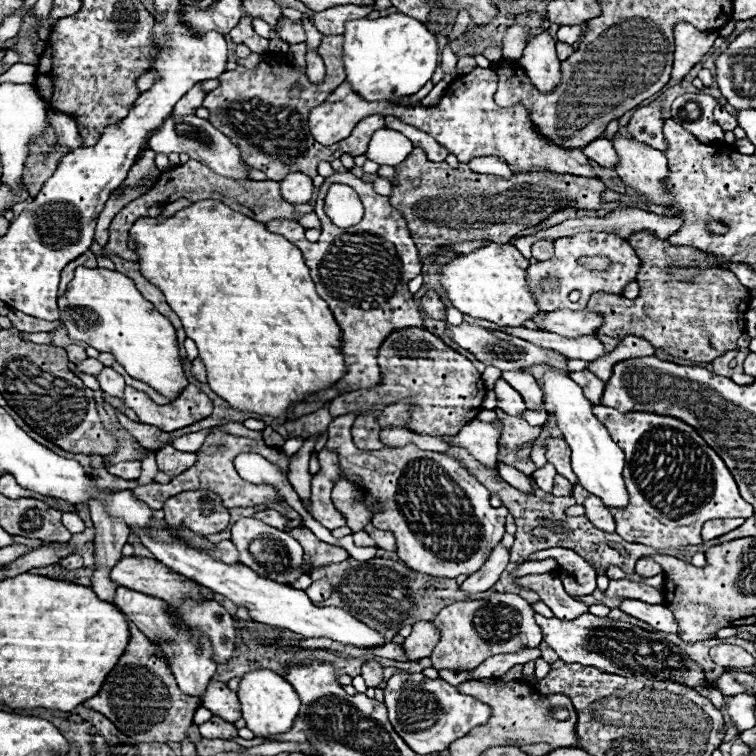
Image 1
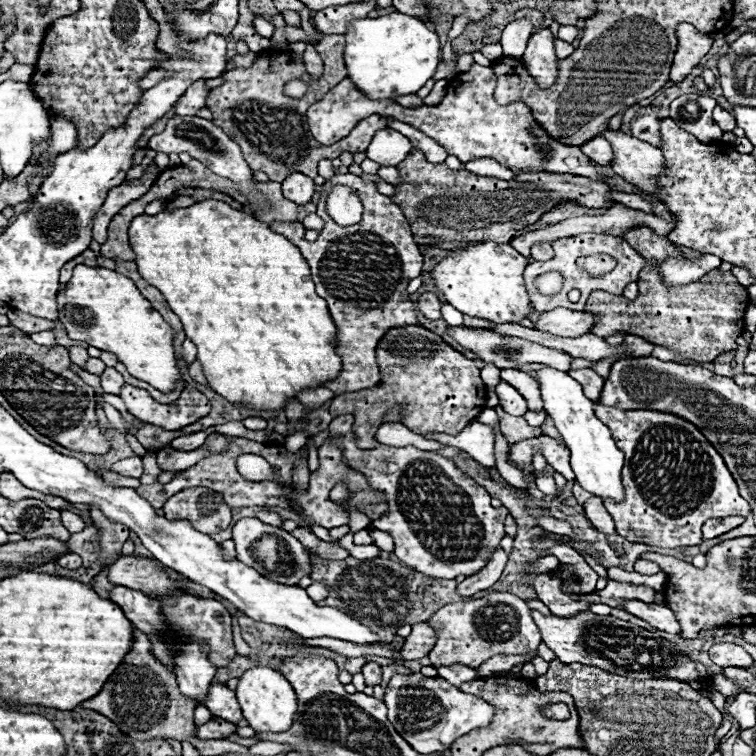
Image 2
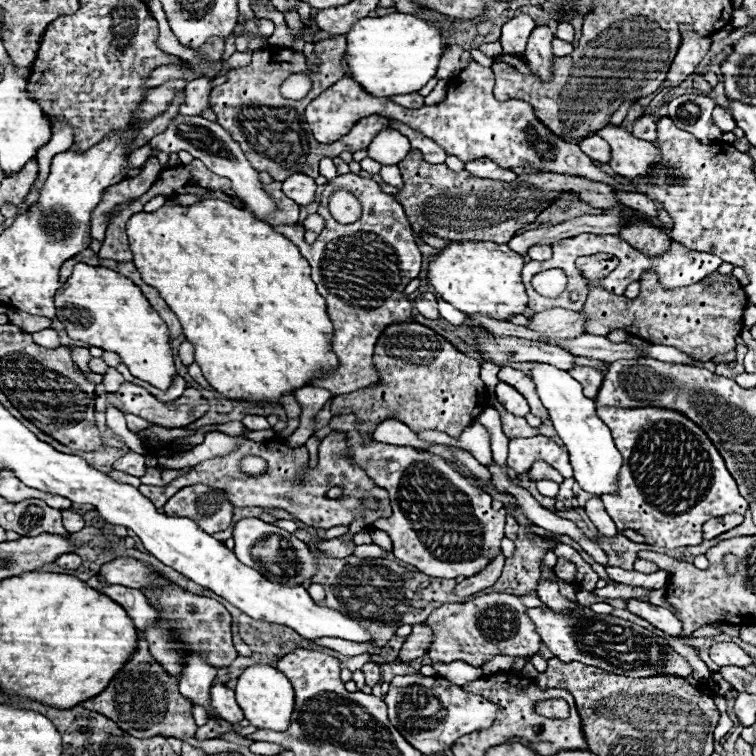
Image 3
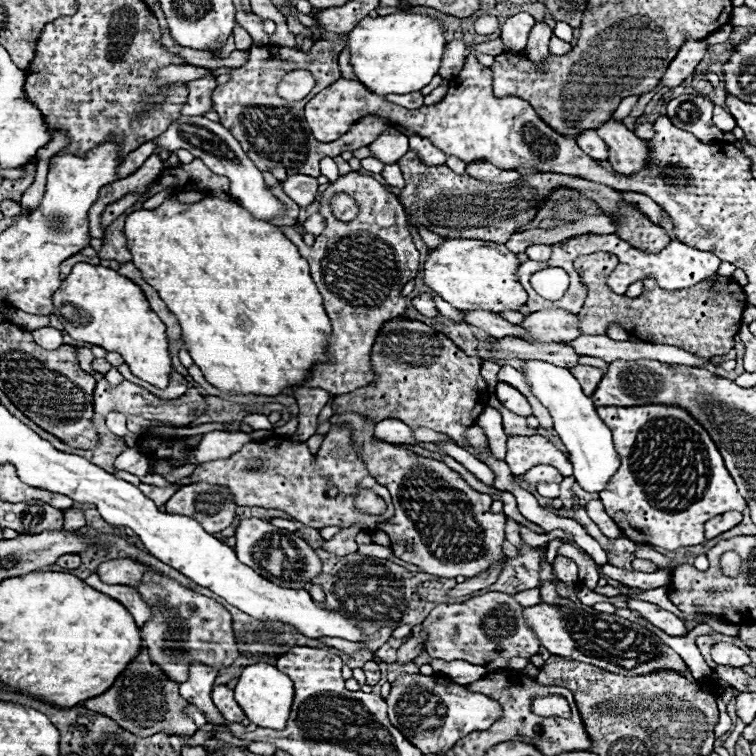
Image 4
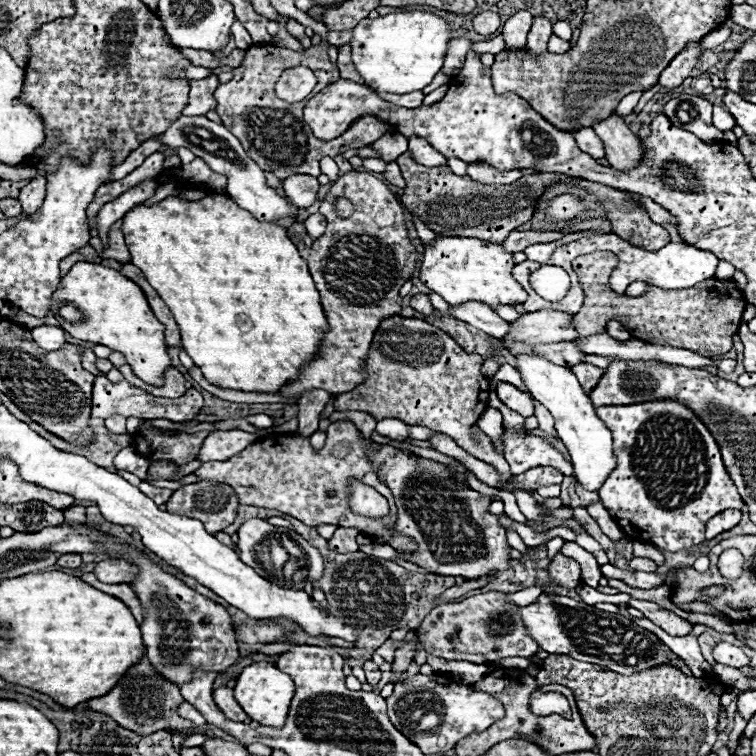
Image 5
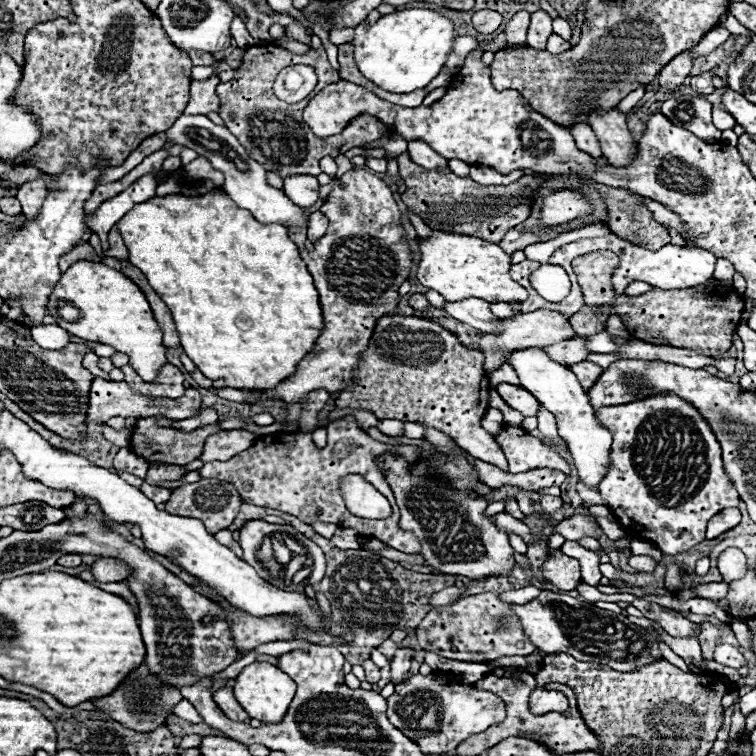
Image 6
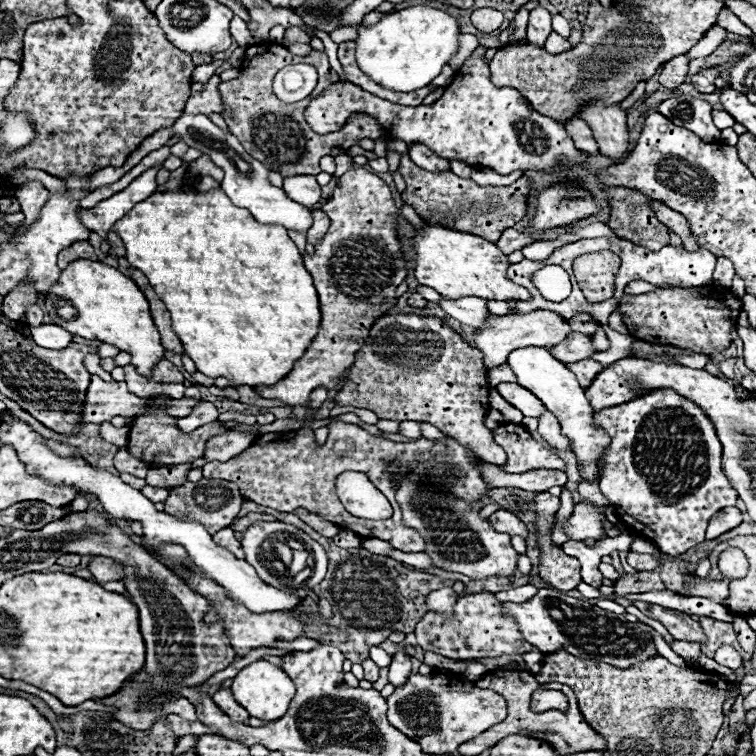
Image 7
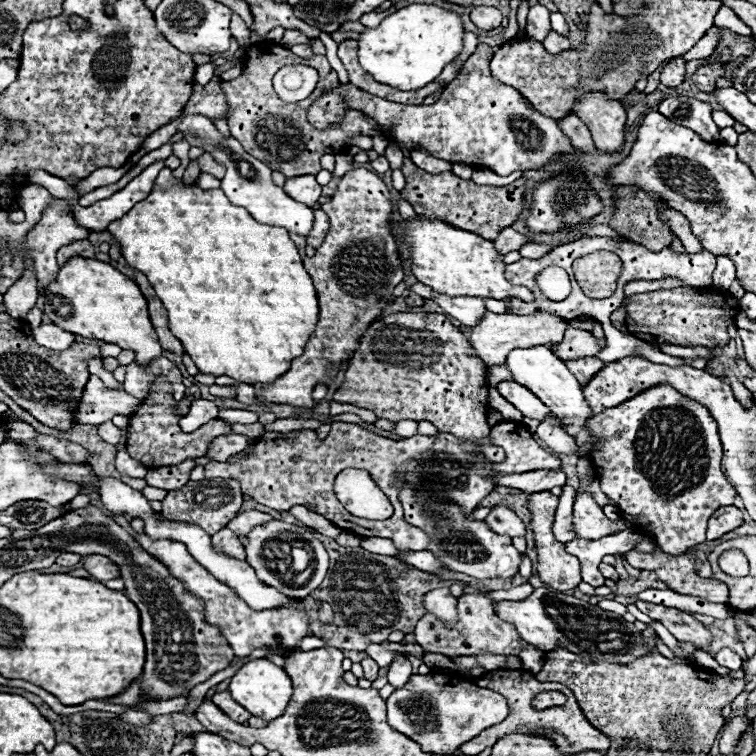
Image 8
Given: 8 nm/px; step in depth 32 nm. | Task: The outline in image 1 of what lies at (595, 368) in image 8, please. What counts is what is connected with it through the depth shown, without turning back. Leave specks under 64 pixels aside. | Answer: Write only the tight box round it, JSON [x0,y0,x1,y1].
[570,370,604,406]

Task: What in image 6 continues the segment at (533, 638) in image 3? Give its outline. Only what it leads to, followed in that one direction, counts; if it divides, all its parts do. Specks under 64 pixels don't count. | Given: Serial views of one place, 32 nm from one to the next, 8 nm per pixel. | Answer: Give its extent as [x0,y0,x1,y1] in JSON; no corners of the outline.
[416,592,536,662]

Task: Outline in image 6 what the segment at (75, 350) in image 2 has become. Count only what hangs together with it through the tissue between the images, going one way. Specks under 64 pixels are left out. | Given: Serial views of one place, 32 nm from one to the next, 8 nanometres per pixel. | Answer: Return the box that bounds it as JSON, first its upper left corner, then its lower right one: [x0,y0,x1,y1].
[82,352,108,380]

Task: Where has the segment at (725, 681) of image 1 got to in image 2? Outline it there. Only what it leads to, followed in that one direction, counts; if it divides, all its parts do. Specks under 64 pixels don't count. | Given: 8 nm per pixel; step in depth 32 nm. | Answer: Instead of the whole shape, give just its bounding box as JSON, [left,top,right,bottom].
[712,674,742,696]

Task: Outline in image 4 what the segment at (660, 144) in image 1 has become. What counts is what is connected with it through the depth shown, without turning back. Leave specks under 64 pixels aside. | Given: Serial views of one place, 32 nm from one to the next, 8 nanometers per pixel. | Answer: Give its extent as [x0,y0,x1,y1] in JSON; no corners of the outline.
[634,120,654,140]

